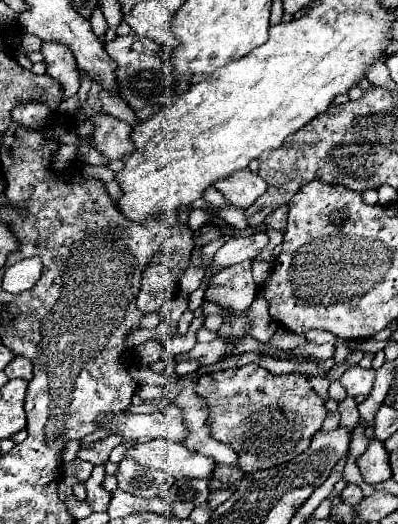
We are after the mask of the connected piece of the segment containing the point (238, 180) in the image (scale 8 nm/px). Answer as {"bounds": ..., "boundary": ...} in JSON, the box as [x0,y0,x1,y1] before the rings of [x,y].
{"bounds":[213,169,267,209],"boundary":[[[243,169],[243,171],[233,173],[227,179],[215,181],[213,187],[219,189],[231,205],[235,205],[239,209],[247,209],[249,205],[253,205],[255,199],[259,199],[265,193],[267,183],[257,173]]]}

